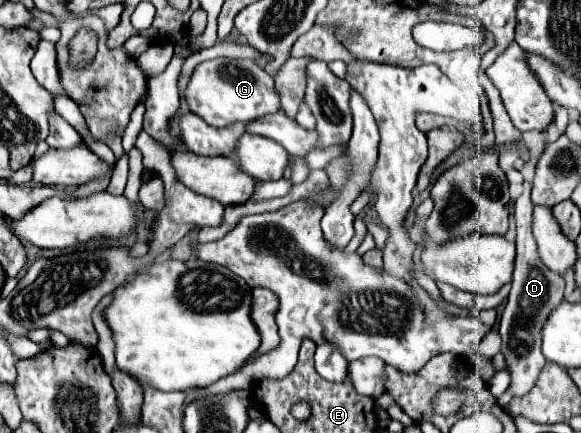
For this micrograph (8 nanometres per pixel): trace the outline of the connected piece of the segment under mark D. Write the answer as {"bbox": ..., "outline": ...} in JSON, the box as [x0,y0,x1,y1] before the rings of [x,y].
{"bbox":[499,183,565,397],"outline":[[[525,183],[525,191],[513,207],[513,215],[517,223],[517,257],[515,257],[515,271],[513,271],[513,283],[511,283],[513,287],[499,321],[499,333],[503,339],[501,353],[505,355],[505,369],[511,375],[511,383],[505,391],[507,397],[527,395],[535,387],[535,381],[545,365],[545,359],[541,355],[541,327],[547,315],[551,313],[551,309],[563,301],[563,289],[565,289],[563,277],[555,271],[549,271],[537,255],[537,245],[531,235],[533,203],[529,199],[529,191],[531,191],[531,185]]]}

